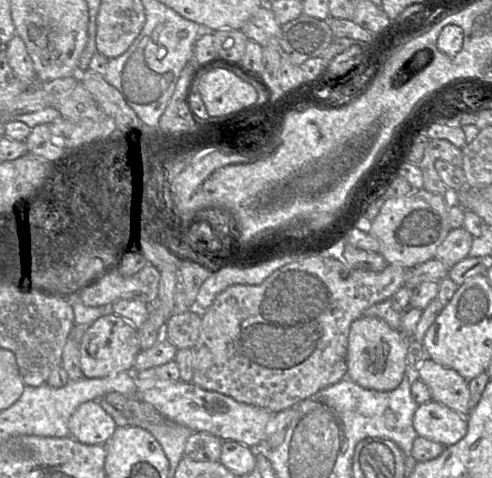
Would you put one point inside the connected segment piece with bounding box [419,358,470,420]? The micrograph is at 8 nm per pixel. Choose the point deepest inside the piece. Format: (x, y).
(447, 386)

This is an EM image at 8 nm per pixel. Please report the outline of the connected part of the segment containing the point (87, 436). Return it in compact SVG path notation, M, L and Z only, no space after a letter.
M98 400L80 404L68 421L70 436L85 444L105 445L117 427Z

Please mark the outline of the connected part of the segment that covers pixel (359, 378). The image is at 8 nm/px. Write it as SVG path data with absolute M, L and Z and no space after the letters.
M361 316L350 325L347 349L347 377L363 388L391 391L397 388L405 375L408 338L390 327L384 320Z

